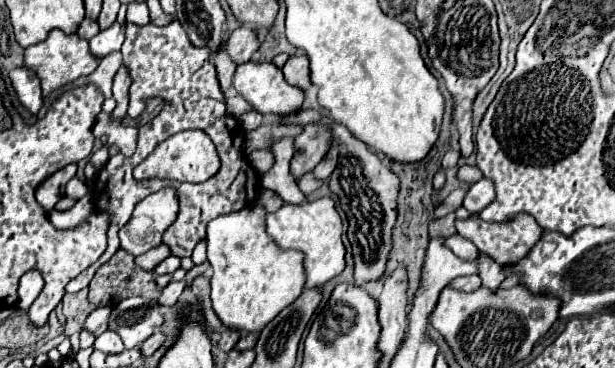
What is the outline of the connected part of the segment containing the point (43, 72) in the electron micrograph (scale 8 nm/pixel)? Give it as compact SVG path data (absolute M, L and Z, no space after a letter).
M53 29L49 37L37 45L31 45L25 49L25 61L23 65L31 69L39 79L43 87L43 97L49 97L53 91L61 89L67 83L77 81L79 77L85 77L95 71L99 65L99 59L95 59L89 53L89 43L79 39L77 35L63 35L59 29Z

